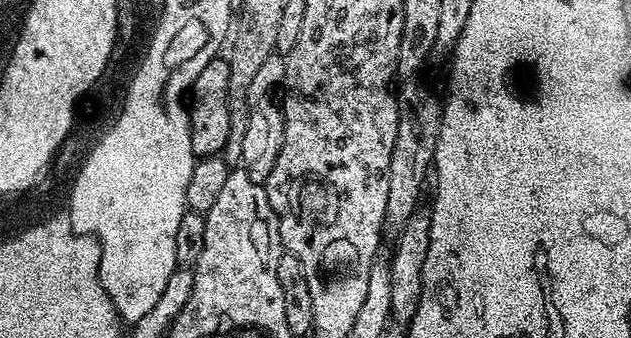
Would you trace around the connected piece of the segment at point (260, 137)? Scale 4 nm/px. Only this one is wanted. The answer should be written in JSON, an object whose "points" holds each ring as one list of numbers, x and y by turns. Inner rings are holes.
{"points":[[271,53,263,60,263,65,255,72,247,88,248,118,246,135,243,136,243,152,241,166,251,180,263,184,278,159,283,146,285,131,285,112,279,99,280,88,284,85,286,76,286,57,279,53]]}

